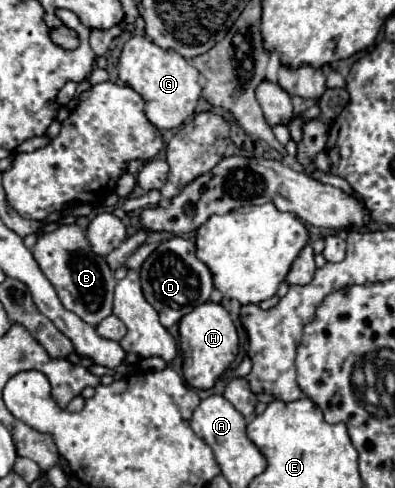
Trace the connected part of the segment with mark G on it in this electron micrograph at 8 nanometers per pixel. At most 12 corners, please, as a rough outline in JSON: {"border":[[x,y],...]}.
{"border":[[137,35],[119,79],[143,97],[159,131],[179,127],[201,97],[199,71]]}

